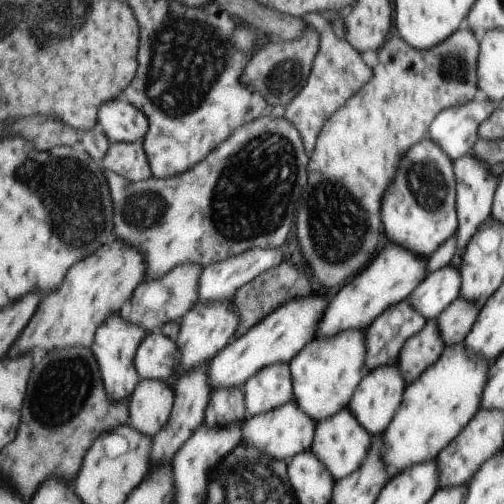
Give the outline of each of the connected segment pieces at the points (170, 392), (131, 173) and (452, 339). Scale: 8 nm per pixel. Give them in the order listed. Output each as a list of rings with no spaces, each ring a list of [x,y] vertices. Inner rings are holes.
[[[141,378],[139,386],[131,396],[131,418],[129,423],[133,428],[137,428],[139,432],[154,437],[171,418],[171,413],[175,406],[175,398],[177,398],[175,386],[172,385],[171,381]]]
[[[141,139],[137,142],[110,143],[108,155],[101,161],[103,168],[133,182],[153,178],[152,162],[149,161],[144,142]]]
[[[459,295],[436,316],[444,346],[453,346],[457,342],[462,342],[467,332],[471,330],[471,326],[475,324],[479,310],[481,305],[477,306]]]

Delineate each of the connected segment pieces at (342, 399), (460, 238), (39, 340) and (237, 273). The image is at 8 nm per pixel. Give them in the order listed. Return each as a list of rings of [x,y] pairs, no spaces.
[[[357,330],[339,332],[329,338],[321,336],[312,340],[292,360],[294,400],[303,412],[317,423],[335,416],[351,402],[353,391],[363,378],[364,360],[367,354],[366,338]]]
[[[470,153],[461,156],[460,159],[452,161],[454,173],[456,174],[456,212],[458,213],[458,227],[455,236],[455,246],[457,246],[458,254],[465,248],[467,241],[477,226],[483,222],[491,214],[491,204],[493,204],[493,195],[497,188],[498,180],[491,174],[491,166],[477,162]]]
[[[123,242],[105,246],[97,254],[81,260],[69,270],[63,288],[59,288],[59,292],[47,294],[47,298],[41,302],[37,316],[33,316],[33,324],[28,324],[29,328],[25,328],[21,340],[17,340],[13,352],[9,352],[9,358],[25,356],[37,348],[49,352],[69,346],[92,347],[101,324],[109,316],[121,312],[125,302],[131,301],[136,289],[147,280],[148,268],[145,256],[131,246],[125,246]]]
[[[253,248],[247,252],[241,252],[240,255],[231,256],[227,260],[221,260],[220,263],[204,267],[204,274],[201,275],[199,301],[201,304],[209,304],[209,302],[215,302],[215,300],[221,302],[221,300],[233,298],[241,286],[249,284],[251,280],[255,280],[263,272],[279,266],[286,257],[287,251],[281,248]]]

